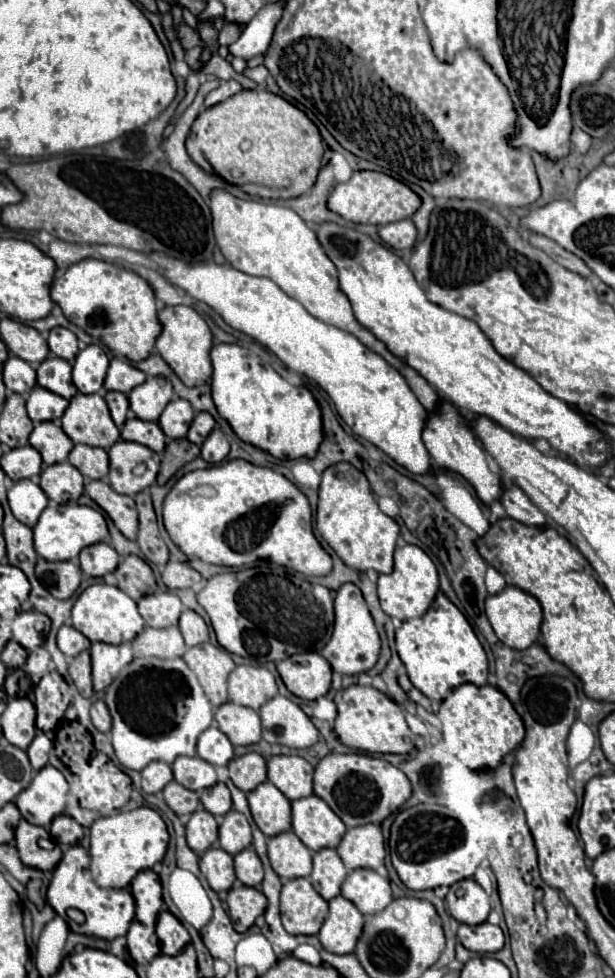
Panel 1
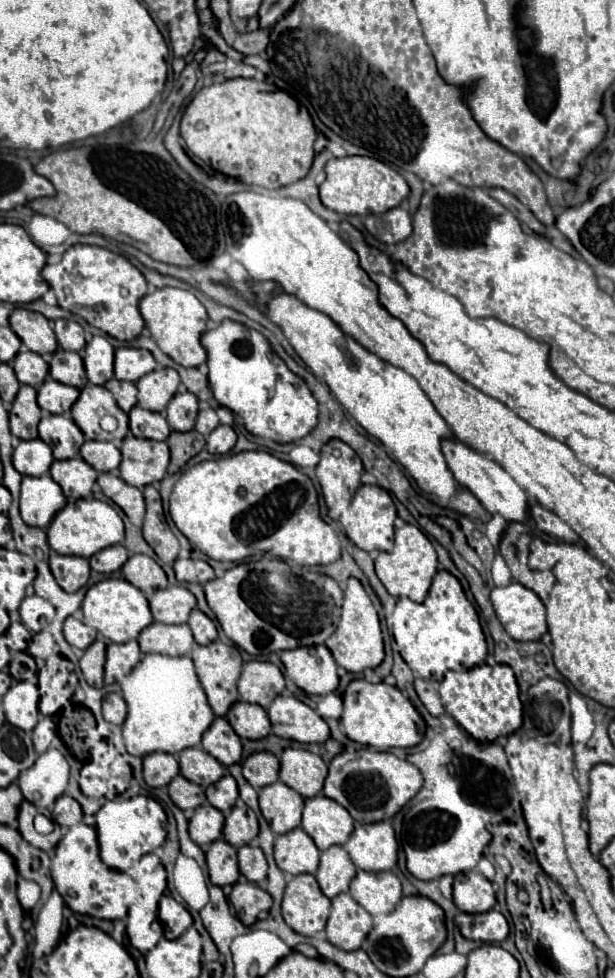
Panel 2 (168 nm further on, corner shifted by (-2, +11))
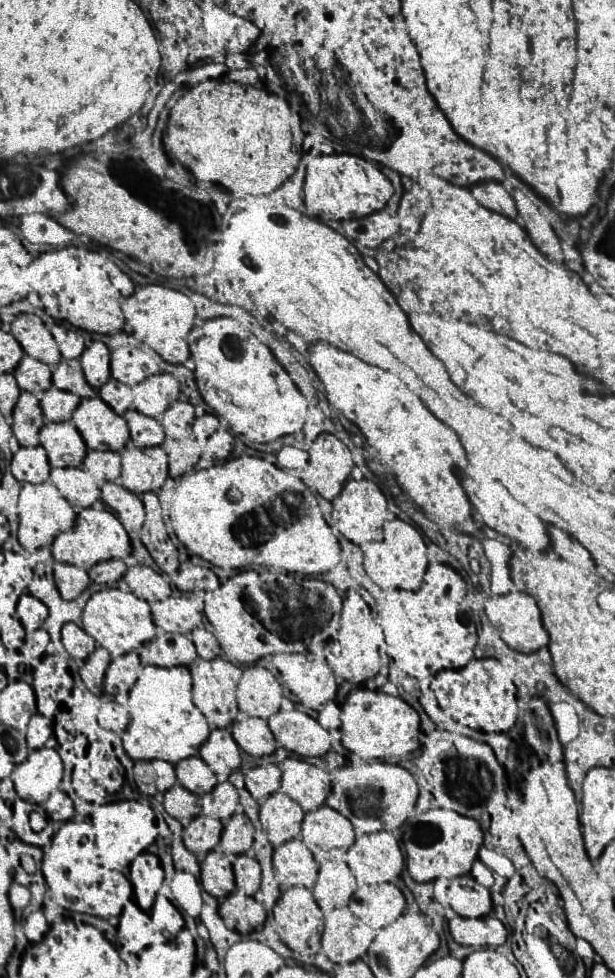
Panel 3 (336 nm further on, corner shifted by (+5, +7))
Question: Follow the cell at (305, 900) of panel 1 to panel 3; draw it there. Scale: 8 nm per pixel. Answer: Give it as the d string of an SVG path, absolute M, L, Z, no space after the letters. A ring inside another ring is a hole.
M286 888L274 906L276 932L294 952L312 956L320 952L324 928L322 912L308 888Z

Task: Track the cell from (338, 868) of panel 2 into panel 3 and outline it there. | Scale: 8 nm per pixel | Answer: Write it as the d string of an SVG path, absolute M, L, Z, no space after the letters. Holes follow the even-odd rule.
M330 860L320 864L320 878L312 888L318 906L324 910L346 906L354 894L354 882L346 862Z

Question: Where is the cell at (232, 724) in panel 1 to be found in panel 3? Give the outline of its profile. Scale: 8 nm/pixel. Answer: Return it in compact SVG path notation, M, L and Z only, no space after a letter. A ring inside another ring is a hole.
M262 718L236 720L236 724L230 726L230 732L232 732L236 744L250 756L272 754L278 748L278 744L272 736L272 730L268 728L266 720L262 720Z

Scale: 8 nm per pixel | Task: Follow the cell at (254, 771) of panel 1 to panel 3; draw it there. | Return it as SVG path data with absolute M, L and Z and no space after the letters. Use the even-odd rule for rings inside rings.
M258 764L246 770L246 788L260 800L280 790L280 768L276 764Z

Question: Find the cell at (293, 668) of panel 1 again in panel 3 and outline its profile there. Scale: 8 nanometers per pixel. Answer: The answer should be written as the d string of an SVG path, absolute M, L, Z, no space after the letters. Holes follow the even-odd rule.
M274 654L272 662L280 684L292 690L304 708L318 710L334 698L338 684L326 660L308 660L302 654Z

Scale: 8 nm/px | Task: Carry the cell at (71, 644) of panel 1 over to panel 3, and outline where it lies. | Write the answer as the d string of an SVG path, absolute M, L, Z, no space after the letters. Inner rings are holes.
M74 622L64 624L64 628L62 628L62 644L64 644L66 652L76 660L84 660L96 648L96 642Z

